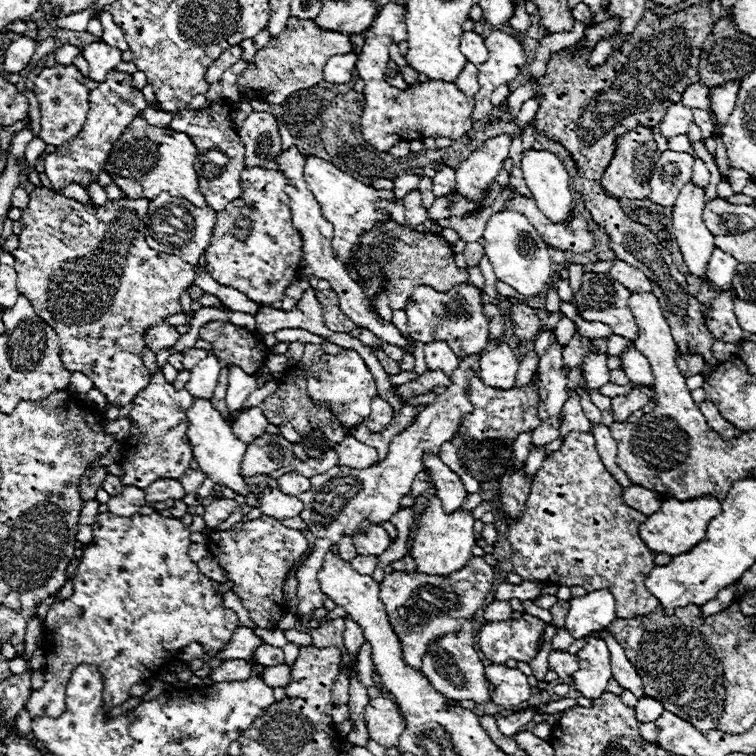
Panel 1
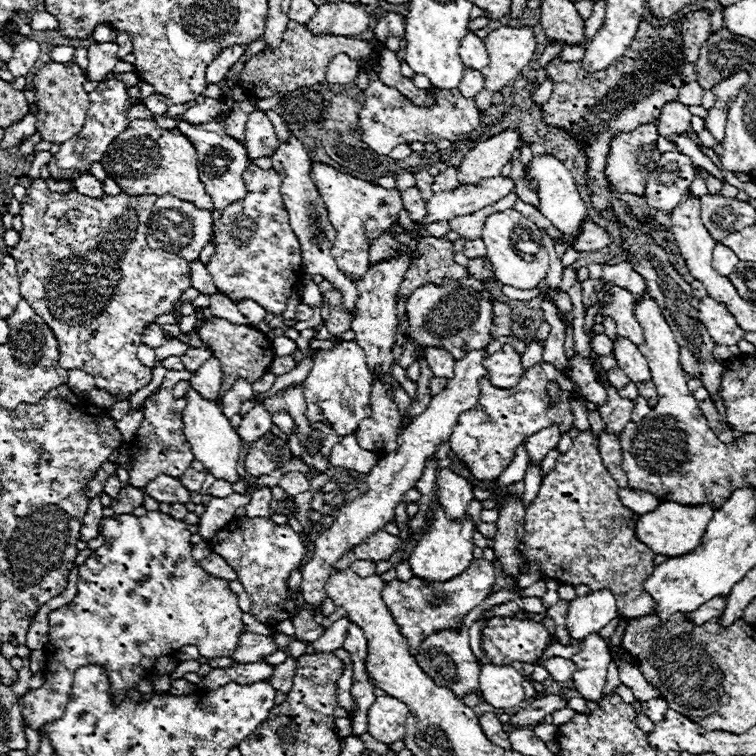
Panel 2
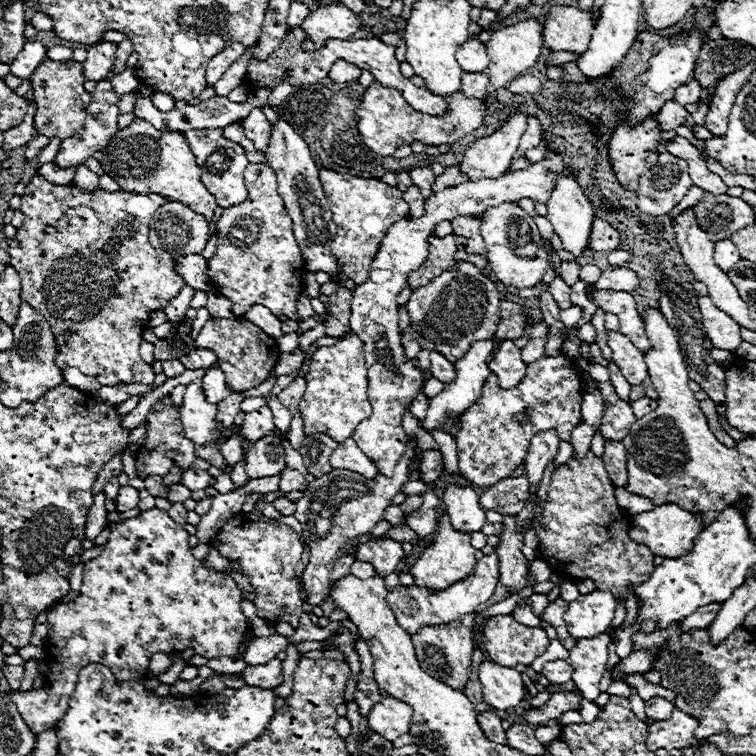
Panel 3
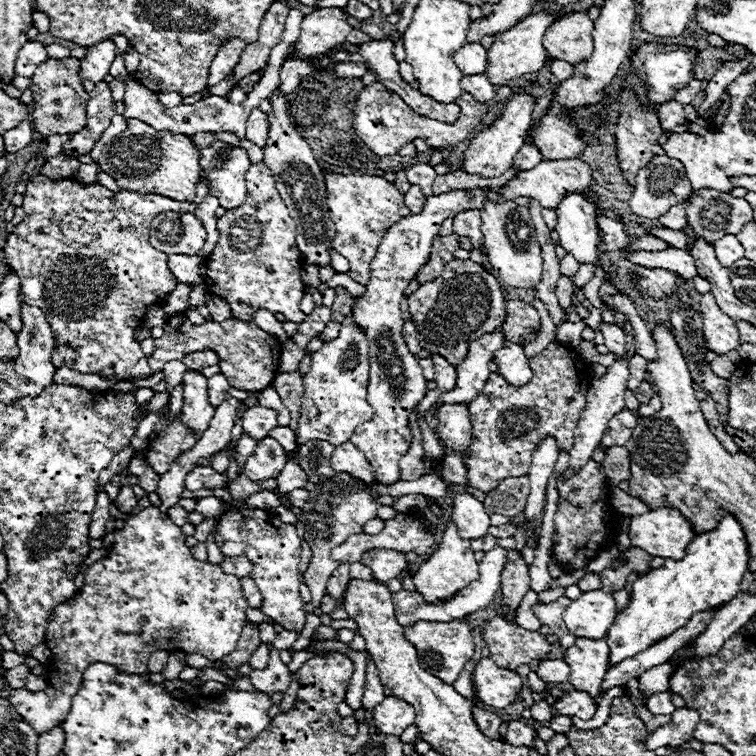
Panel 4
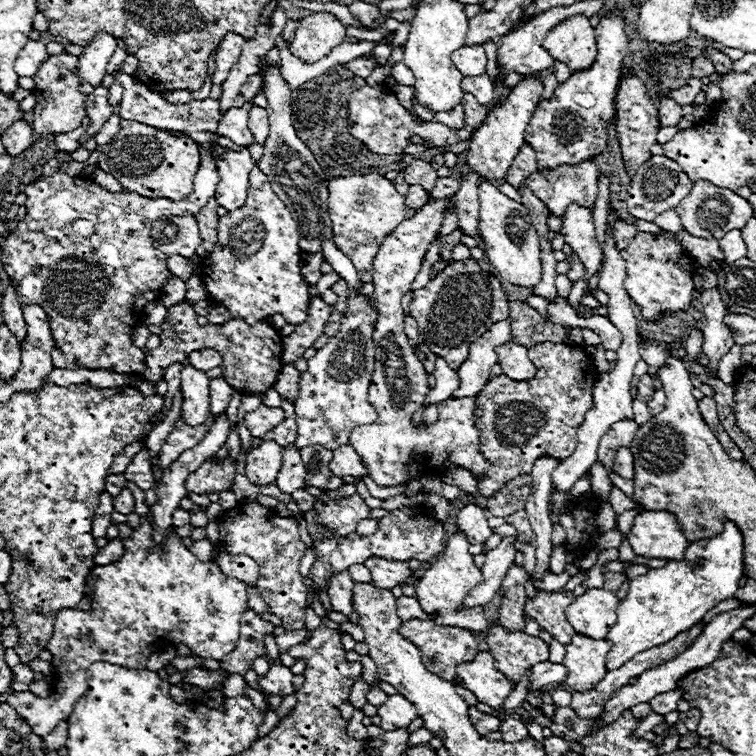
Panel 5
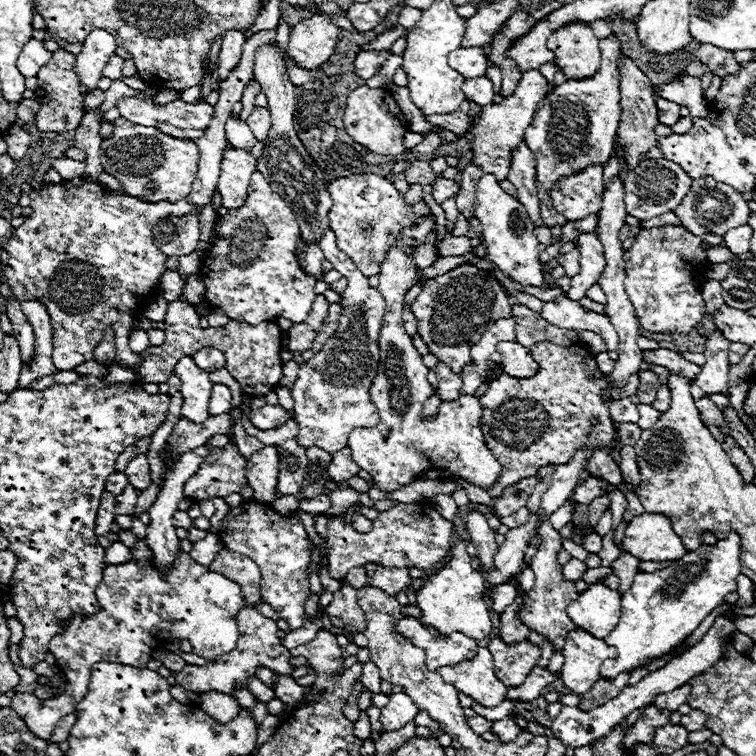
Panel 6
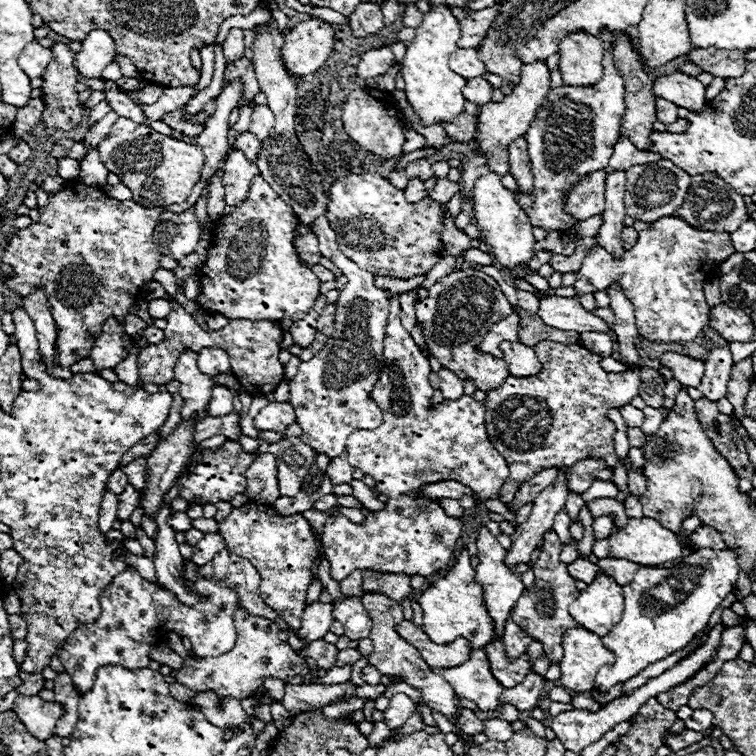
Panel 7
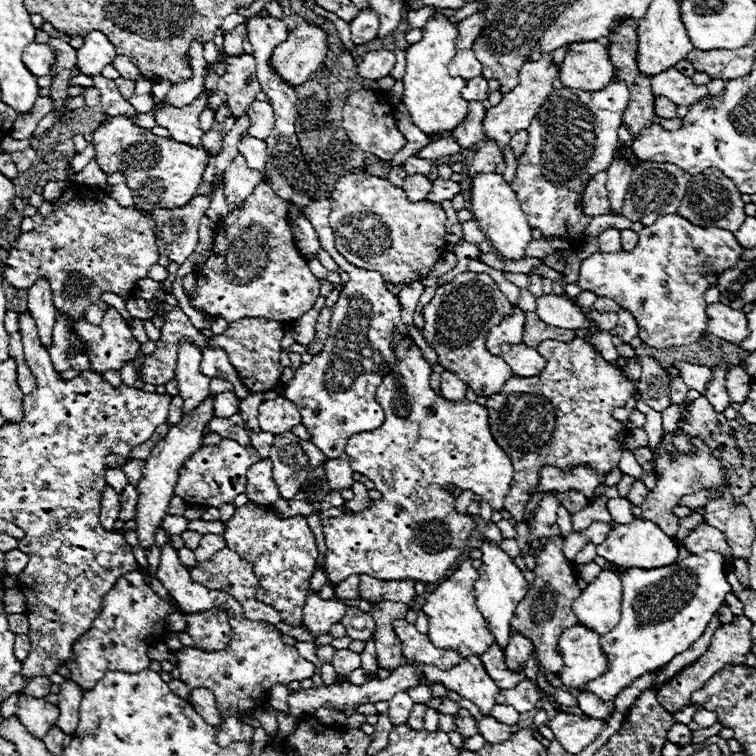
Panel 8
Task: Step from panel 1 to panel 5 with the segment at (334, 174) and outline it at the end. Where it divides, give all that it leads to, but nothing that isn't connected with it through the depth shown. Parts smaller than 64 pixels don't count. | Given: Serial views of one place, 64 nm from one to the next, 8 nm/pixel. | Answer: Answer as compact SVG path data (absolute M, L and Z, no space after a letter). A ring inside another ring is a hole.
M350 174L328 180L328 208L330 208L330 220L334 230L334 242L336 246L350 256L352 264L356 266L360 280L370 282L374 274L374 258L378 254L380 244L388 236L388 232L394 232L396 224L402 224L404 218L414 216L416 210L408 208L404 204L404 196L396 192L394 184L386 180L380 174Z

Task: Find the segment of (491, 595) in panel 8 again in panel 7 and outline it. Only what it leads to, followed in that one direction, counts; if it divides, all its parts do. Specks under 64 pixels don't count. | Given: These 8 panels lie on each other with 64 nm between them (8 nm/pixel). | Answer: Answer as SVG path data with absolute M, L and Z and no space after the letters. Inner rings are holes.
M482 526L480 530L480 536L476 540L476 546L478 546L478 558L480 558L480 564L476 566L476 582L482 584L482 590L484 590L484 606L488 608L488 614L492 616L492 622L494 622L494 632L498 638L502 638L504 634L504 624L512 612L512 608L516 606L518 598L524 594L526 586L522 584L522 578L520 578L520 572L514 570L514 568L508 568L504 564L504 548L498 544L498 540Z

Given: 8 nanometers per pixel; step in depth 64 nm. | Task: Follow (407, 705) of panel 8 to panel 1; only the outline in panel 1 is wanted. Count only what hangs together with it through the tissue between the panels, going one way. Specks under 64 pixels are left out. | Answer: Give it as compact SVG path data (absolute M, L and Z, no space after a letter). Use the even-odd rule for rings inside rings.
M382 696L372 698L364 710L364 718L372 740L386 748L398 746L398 738L404 732L404 716L396 702Z

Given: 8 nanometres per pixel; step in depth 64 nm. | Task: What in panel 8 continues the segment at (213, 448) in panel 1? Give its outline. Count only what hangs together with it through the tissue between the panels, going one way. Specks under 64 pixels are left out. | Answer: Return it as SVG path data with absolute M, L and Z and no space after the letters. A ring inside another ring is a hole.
M182 340L178 348L178 364L176 364L176 380L180 384L180 398L184 400L182 412L192 412L204 398L210 396L210 378L200 372L202 350L194 346L190 340Z

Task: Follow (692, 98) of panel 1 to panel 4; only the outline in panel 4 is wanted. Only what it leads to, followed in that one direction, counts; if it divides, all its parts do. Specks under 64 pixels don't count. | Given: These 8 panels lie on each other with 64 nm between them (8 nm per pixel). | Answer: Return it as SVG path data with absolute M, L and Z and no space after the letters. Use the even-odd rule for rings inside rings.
M690 80L690 84L686 86L686 88L682 88L682 90L678 90L676 92L676 102L680 102L680 104L690 104L692 100L694 100L694 96L702 90L702 86L704 86L704 82L700 82L700 80Z

